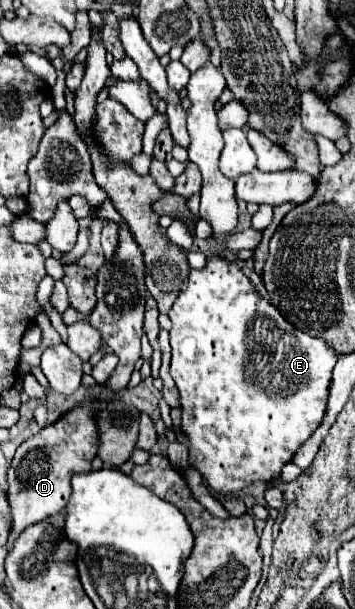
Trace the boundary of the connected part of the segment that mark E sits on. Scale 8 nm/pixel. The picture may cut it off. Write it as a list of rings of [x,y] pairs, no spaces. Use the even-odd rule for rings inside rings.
[[[210,257],[204,269],[198,271],[190,271],[190,279],[188,279],[188,287],[186,291],[182,291],[176,299],[176,303],[170,309],[170,321],[172,321],[172,329],[170,329],[170,345],[172,345],[172,365],[170,365],[170,375],[176,381],[176,387],[180,391],[180,409],[182,409],[182,433],[188,437],[190,441],[190,467],[194,467],[208,483],[206,487],[210,487],[212,493],[216,495],[230,495],[234,491],[246,489],[248,485],[262,481],[262,483],[270,483],[272,479],[276,479],[280,475],[280,469],[292,459],[292,455],[296,453],[296,449],[316,431],[316,427],[320,425],[324,411],[326,411],[326,399],[328,399],[328,387],[330,387],[330,379],[332,379],[332,369],[338,361],[338,357],[334,355],[332,349],[326,347],[326,343],[322,339],[310,337],[302,331],[298,331],[294,325],[290,325],[278,309],[274,309],[266,299],[262,299],[262,295],[256,291],[256,287],[252,285],[252,281],[240,271],[240,267],[220,259],[220,257]],[[260,385],[282,385],[282,391],[266,391]]]

